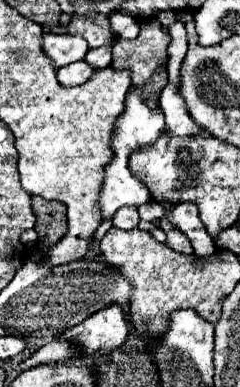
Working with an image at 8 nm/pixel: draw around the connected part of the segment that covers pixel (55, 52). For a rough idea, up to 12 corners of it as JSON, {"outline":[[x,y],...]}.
{"outline":[[42,33],[42,49],[56,67],[84,59],[82,37]]}

